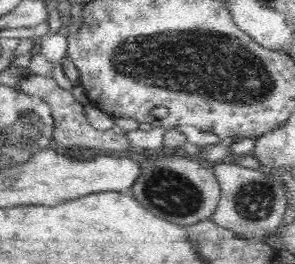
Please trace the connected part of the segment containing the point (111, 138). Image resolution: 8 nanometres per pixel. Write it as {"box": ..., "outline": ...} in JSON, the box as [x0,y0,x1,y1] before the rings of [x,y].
{"box":[16,73,130,154],"outline":[[[29,73],[21,78],[16,86],[21,92],[41,97],[49,104],[51,113],[53,113],[52,141],[59,147],[61,153],[64,153],[63,149],[65,148],[88,148],[91,150],[102,150],[107,154],[108,152],[123,152],[130,148],[130,141],[126,135],[117,134],[113,129],[102,131],[91,126],[91,123],[87,120],[87,116],[85,116],[83,104],[77,101],[77,98],[73,96],[70,90],[63,89],[61,86],[57,85],[57,82],[52,76],[39,76]]]}

